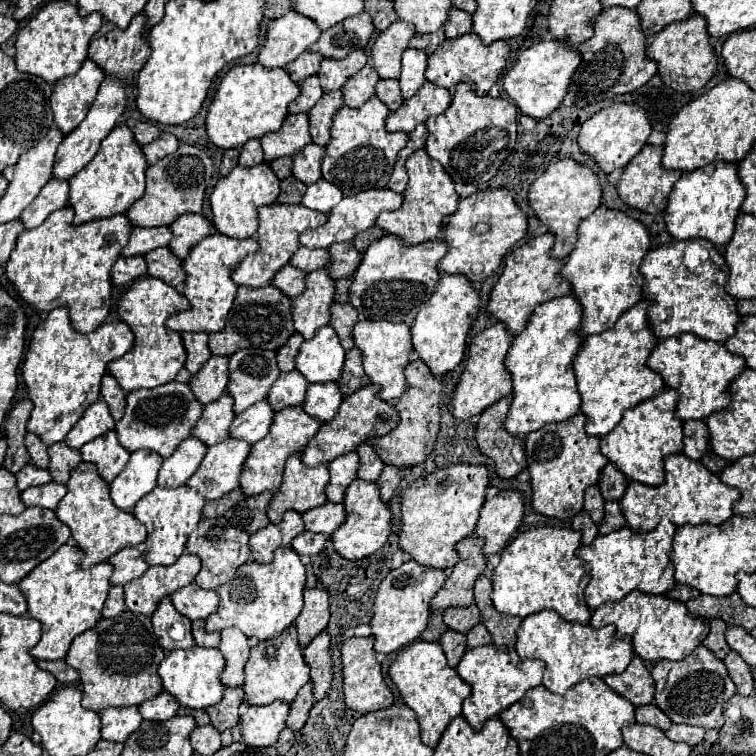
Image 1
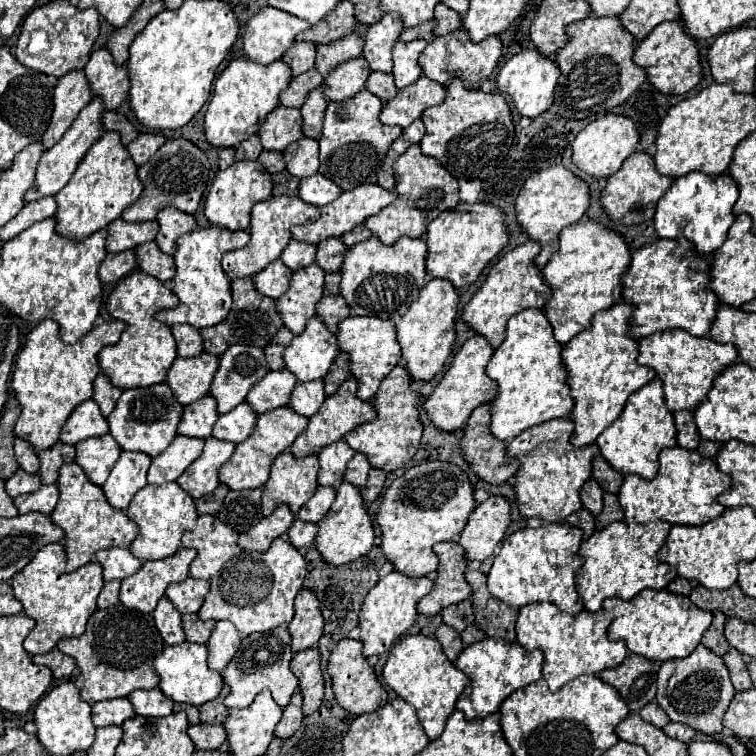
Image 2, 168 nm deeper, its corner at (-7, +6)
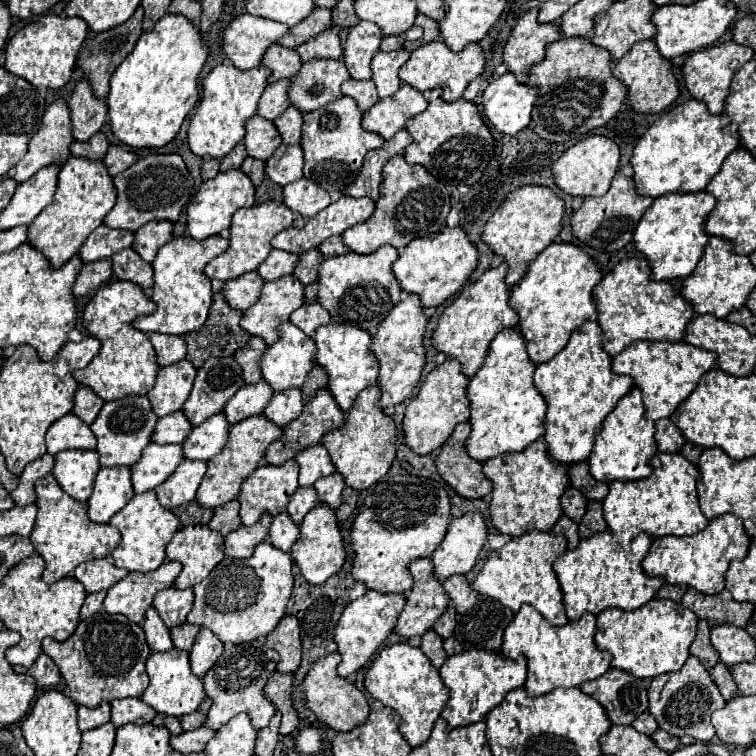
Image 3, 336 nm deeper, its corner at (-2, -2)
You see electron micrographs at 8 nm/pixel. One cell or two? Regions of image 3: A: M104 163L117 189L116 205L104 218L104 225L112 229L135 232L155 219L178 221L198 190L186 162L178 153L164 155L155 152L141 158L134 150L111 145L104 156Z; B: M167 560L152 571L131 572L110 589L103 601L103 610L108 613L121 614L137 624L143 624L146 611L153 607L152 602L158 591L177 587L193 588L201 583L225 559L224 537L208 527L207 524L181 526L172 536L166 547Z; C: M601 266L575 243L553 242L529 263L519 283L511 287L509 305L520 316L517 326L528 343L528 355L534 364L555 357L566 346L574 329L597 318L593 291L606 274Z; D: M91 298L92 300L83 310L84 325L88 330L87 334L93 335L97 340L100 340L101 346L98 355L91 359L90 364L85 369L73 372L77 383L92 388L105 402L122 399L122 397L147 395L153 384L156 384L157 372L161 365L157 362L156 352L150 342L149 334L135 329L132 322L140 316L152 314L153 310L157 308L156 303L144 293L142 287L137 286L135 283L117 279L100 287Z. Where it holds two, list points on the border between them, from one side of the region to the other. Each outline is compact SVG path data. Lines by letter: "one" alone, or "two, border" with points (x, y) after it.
A: two, border (141, 158), (127, 167), (113, 176)
B: two, border (167, 560), (176, 560), (181, 564), (181, 570), (175, 577), (173, 586)
C: one
D: one

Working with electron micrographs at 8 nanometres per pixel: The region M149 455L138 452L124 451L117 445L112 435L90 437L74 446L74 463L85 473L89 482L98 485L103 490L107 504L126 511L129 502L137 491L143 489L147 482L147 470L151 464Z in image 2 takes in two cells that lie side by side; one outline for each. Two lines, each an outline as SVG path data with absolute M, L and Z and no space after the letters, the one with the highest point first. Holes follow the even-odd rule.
M112 435L90 437L74 446L74 463L89 482L102 487L121 453Z
M124 451L118 456L101 489L111 508L126 511L129 502L147 482L147 470L151 464L149 455Z

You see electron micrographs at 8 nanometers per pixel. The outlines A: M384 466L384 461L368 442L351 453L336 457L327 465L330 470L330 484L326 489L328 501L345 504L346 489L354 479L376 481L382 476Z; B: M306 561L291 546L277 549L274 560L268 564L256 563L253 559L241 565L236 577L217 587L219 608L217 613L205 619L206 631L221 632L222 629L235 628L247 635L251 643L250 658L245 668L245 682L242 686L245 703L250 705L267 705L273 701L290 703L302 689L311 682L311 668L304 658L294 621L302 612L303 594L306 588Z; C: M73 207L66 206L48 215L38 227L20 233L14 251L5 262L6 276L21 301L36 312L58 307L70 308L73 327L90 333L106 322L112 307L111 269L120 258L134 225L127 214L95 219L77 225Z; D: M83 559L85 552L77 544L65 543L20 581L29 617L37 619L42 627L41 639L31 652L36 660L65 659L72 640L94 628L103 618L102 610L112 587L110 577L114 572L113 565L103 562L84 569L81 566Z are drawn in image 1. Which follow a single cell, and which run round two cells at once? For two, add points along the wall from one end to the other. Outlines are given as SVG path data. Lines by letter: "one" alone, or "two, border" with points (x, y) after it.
A: two, border (357, 450), (359, 457), (358, 477)
B: two, border (293, 624), (290, 624), (276, 636), (254, 640)
C: one
D: one

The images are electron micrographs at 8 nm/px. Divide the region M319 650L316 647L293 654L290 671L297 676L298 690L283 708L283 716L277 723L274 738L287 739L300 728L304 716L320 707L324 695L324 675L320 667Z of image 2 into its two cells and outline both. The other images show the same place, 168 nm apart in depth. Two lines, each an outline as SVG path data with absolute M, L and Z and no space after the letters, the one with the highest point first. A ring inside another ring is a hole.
M316 647L293 654L290 671L297 676L298 691L302 695L302 714L311 715L320 707L324 695L324 675Z
M296 690L290 697L289 704L283 708L283 716L275 727L274 738L287 739L297 732L303 719L302 695L300 691Z

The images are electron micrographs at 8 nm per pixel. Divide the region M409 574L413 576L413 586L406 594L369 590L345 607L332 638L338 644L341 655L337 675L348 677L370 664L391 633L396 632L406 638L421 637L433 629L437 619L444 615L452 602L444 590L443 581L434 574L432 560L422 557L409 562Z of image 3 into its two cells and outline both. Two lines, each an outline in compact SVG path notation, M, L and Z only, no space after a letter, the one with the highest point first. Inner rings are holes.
M428 557L414 559L414 561L409 562L409 574L413 576L413 586L405 594L407 596L406 604L404 605L404 610L398 616L394 632L406 638L421 637L426 631L433 629L434 623L440 616L444 615L448 604L452 602L448 596L448 592L444 590L443 581L438 579L436 574L434 574L432 560Z
M369 590L345 607L332 638L338 644L338 652L341 655L337 675L348 677L351 673L370 664L377 652L383 648L384 641L394 632L398 616L404 610L406 600L407 596L403 593Z

